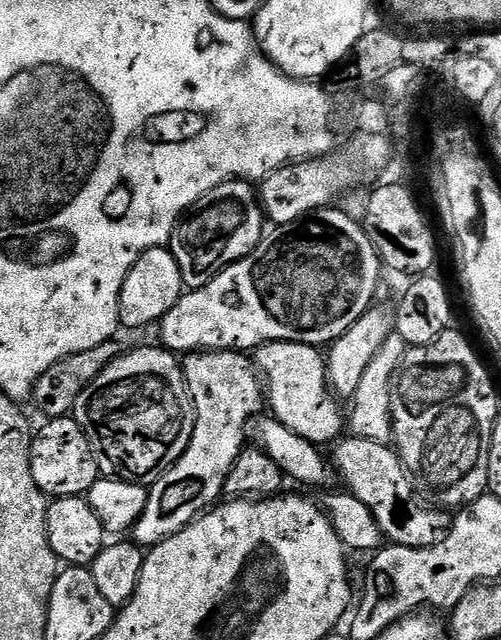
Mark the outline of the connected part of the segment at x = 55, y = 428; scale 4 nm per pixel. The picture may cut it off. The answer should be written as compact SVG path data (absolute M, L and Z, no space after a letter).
M62 416L56 420L47 420L44 428L34 433L31 442L31 469L37 486L48 498L60 496L86 496L88 490L101 478L99 463L95 457L93 446L85 434L85 430L71 416Z

